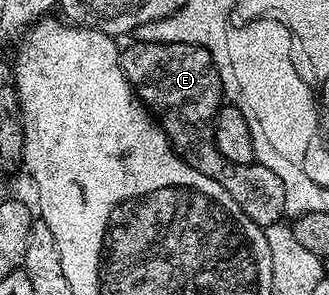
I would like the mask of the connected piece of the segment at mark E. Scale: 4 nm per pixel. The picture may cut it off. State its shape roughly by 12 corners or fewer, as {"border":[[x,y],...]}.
{"border":[[120,52],[136,98],[186,165],[259,227],[286,215],[282,178],[218,153],[225,93],[210,52]]}

